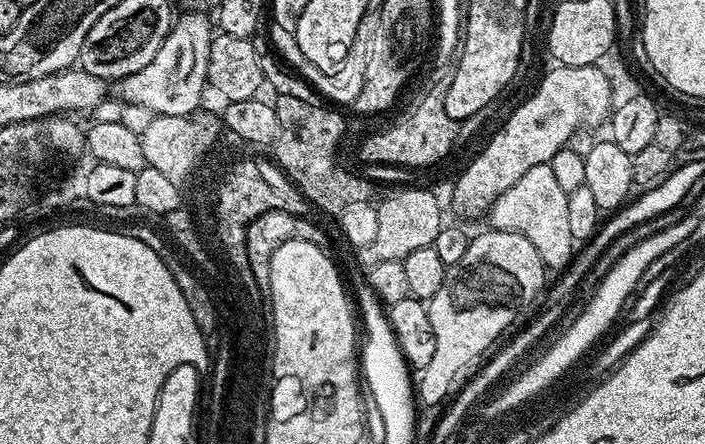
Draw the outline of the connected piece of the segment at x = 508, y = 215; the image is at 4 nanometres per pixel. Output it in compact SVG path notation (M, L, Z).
M551 163L534 165L526 175L496 199L490 209L491 227L506 232L520 232L538 250L549 269L567 269L573 260L574 241L567 222L568 197L559 186Z

